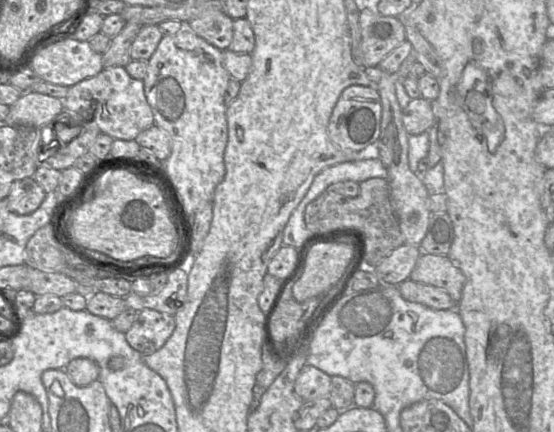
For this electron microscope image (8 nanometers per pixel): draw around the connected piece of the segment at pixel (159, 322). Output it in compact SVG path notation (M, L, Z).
M153 309L138 312L137 319L126 332L128 344L142 355L158 351L175 329L175 318Z

